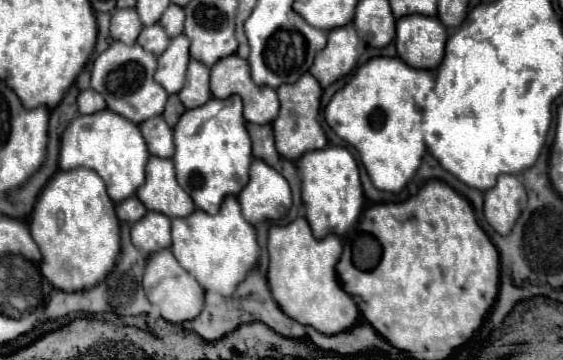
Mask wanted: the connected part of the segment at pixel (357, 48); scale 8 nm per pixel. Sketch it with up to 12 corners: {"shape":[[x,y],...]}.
{"shape":[[353,24],[329,32],[309,72],[323,88],[355,69],[364,48]]}

